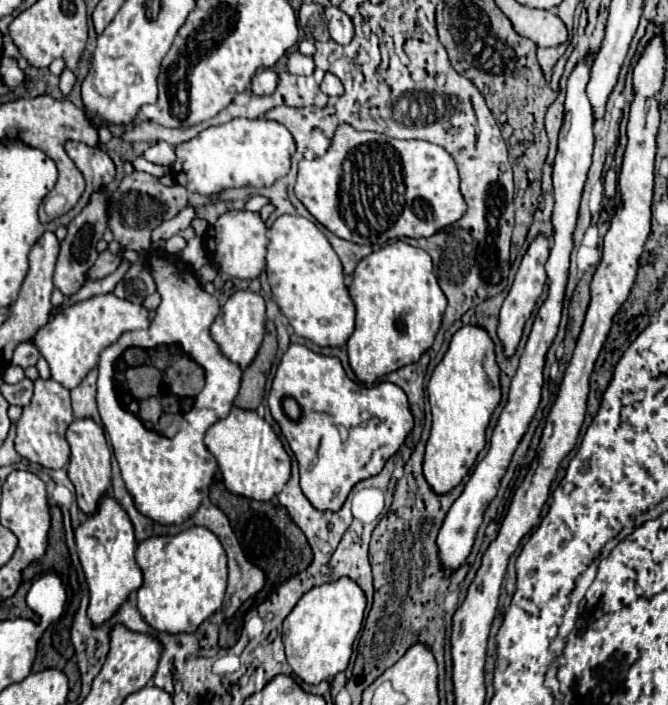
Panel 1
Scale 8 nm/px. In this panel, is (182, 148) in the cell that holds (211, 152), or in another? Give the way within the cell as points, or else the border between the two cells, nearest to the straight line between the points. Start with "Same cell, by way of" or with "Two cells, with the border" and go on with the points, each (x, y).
Same cell, by way of (196, 146)

